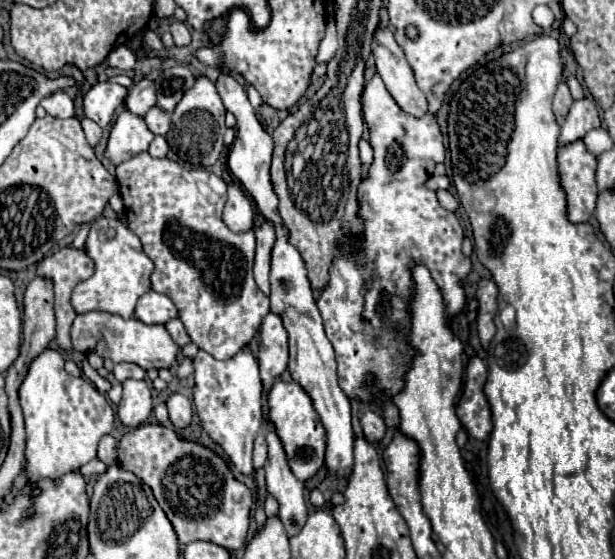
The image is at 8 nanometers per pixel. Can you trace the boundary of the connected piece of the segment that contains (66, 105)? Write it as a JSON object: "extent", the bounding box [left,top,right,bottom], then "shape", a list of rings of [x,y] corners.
{"extent":[41,91,75,119],"shape":[[[55,91],[53,95],[45,97],[41,101],[43,109],[51,115],[51,117],[59,117],[59,119],[67,119],[67,117],[73,117],[75,115],[75,107],[73,107],[73,101],[71,97],[65,93],[65,91]]]}

